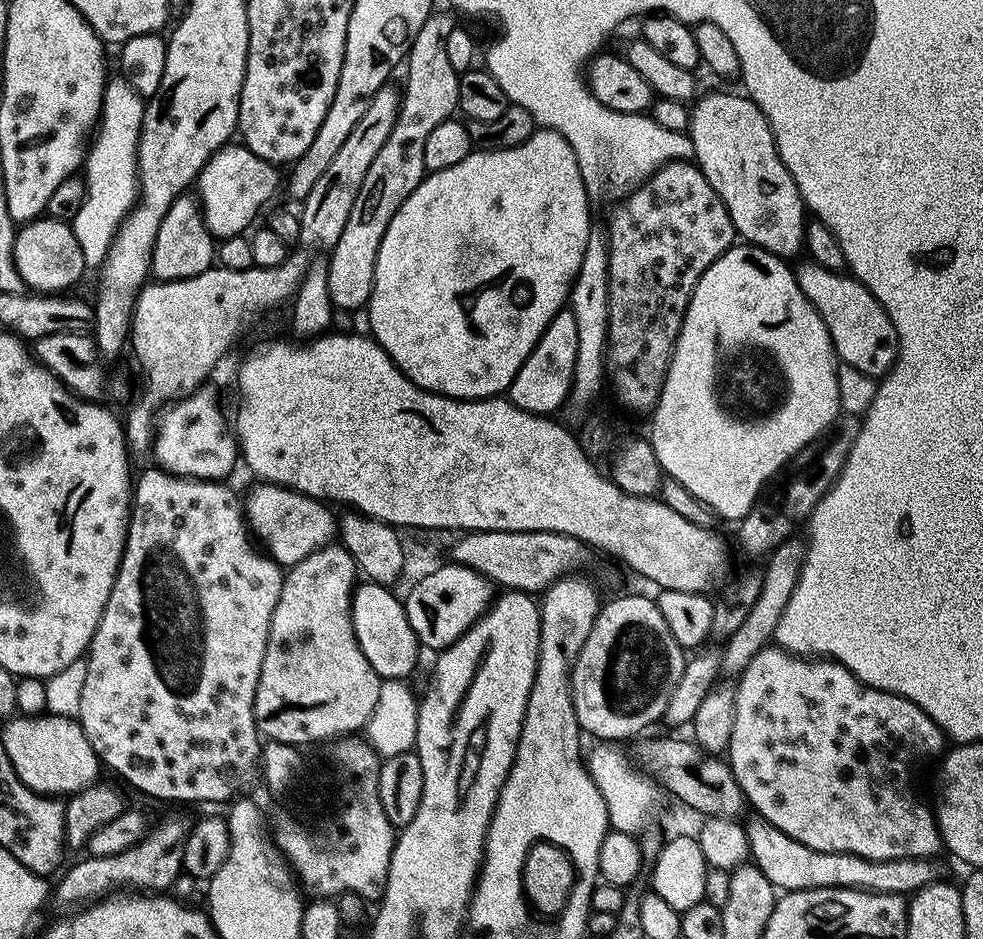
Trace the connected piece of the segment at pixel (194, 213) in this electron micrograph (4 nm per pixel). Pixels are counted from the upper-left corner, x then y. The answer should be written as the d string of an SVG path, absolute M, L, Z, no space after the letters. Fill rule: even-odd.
M181 194L166 210L162 226L158 226L158 238L152 251L151 275L157 281L185 280L202 274L214 264L214 238L204 225L204 214L200 210L200 201L195 195Z

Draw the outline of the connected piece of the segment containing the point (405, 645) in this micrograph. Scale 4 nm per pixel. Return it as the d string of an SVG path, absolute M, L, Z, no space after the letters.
M360 582L352 593L352 622L354 634L358 638L358 646L362 646L362 654L366 654L366 662L374 666L374 670L384 680L404 680L416 668L416 655L422 652L416 634L406 618L406 610L401 597L392 593L391 587L371 582Z

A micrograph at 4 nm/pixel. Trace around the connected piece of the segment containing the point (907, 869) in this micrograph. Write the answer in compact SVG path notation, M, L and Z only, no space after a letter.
M751 813L744 822L749 857L779 891L816 888L862 888L864 891L909 895L926 885L937 883L943 876L943 866L937 859L868 860L858 855L814 850L778 830L760 813Z

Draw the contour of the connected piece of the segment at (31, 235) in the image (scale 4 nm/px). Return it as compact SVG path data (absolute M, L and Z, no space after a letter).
M67 219L29 220L16 233L16 241L12 246L12 257L25 285L40 294L63 293L71 289L68 288L71 284L78 283L80 275L86 271L82 246L78 246L78 238Z

